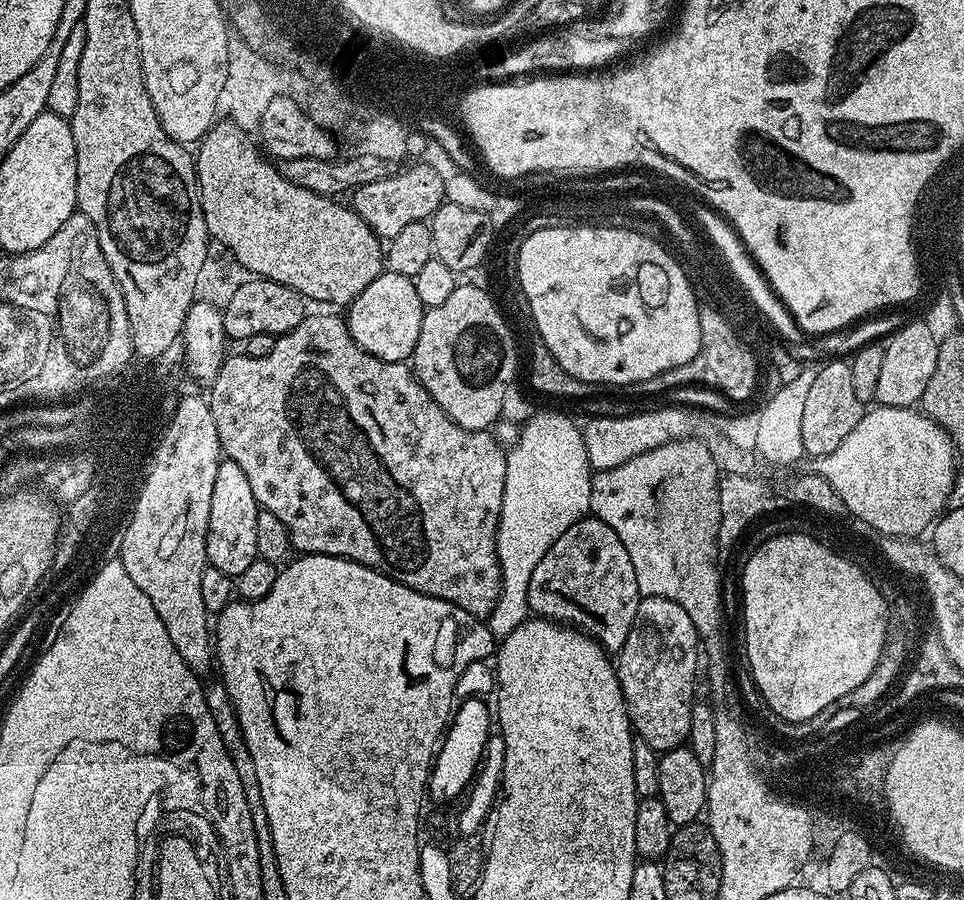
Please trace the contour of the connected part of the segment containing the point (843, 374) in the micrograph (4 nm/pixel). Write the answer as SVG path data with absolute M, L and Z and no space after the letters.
M828 360L824 362L818 378L811 384L810 391L807 392L807 399L803 406L802 415L802 446L809 457L823 458L838 446L842 446L842 441L854 426L864 416L866 411L865 401L854 394L854 385L850 375L850 363L844 360Z

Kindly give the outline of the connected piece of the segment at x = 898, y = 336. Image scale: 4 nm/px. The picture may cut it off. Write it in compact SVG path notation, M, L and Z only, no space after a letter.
M918 318L913 324L907 324L891 333L884 344L884 359L878 377L875 403L886 408L911 408L919 405L934 375L934 366L938 363L938 340L930 334L925 321Z

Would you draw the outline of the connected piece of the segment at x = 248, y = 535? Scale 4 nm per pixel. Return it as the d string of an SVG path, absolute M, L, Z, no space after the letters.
M227 458L221 459L214 478L214 494L210 494L210 522L206 538L206 554L209 565L222 574L236 577L250 566L250 562L258 559L258 507L254 494L250 490L250 482L246 482L246 474L242 474L242 466Z

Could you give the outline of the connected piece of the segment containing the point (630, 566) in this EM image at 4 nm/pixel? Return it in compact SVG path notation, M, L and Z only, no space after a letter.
M591 514L574 522L574 526L570 526L570 530L566 530L566 534L562 534L562 538L558 538L558 542L550 546L550 550L546 550L542 562L538 562L534 575L530 578L528 591L529 609L537 617L579 628L597 640L609 654L619 653L626 642L634 626L634 614L638 614L641 599L638 578L634 578L634 562L630 562L630 554L626 554L622 538L618 538L618 534L614 534L614 530L606 526L606 522L597 520Z

